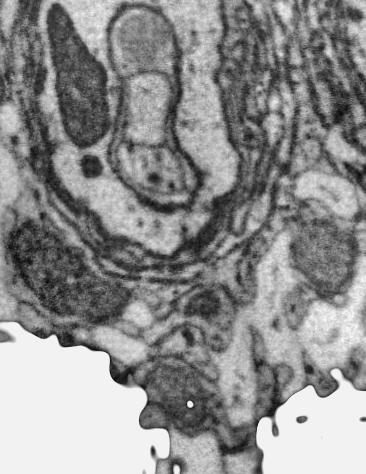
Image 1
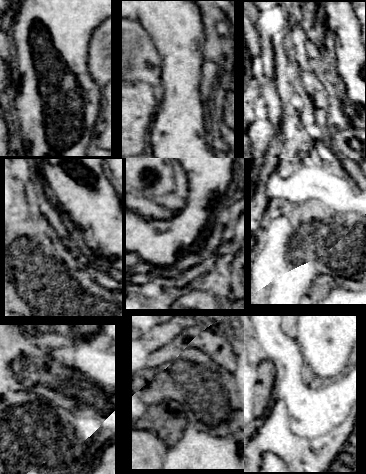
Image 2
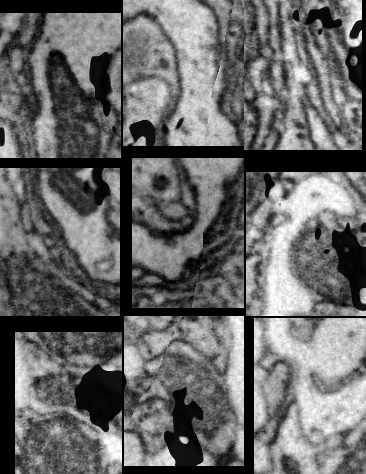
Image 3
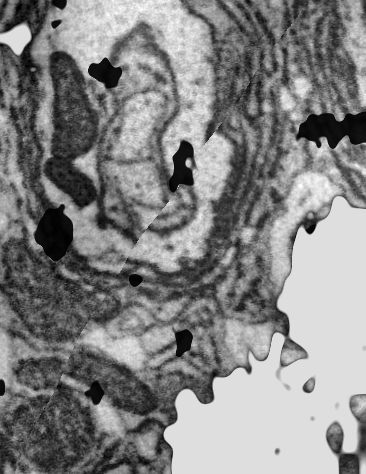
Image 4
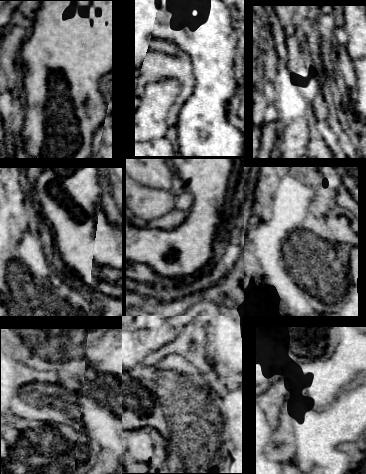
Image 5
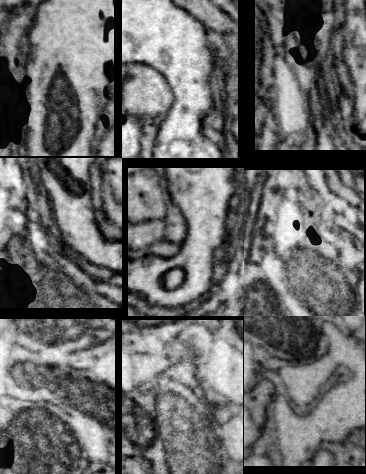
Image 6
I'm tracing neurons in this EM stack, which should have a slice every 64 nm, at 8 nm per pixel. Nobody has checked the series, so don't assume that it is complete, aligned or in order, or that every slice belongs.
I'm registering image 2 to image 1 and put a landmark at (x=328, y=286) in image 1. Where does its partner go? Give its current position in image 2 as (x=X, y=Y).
(x=344, y=267)

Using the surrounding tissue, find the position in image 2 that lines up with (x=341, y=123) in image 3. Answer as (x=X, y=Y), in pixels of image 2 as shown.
(x=332, y=152)

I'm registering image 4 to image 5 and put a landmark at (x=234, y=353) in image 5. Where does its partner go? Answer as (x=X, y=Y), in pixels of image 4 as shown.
(x=239, y=360)

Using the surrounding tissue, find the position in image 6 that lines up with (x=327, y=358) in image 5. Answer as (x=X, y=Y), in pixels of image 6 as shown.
(x=313, y=353)

